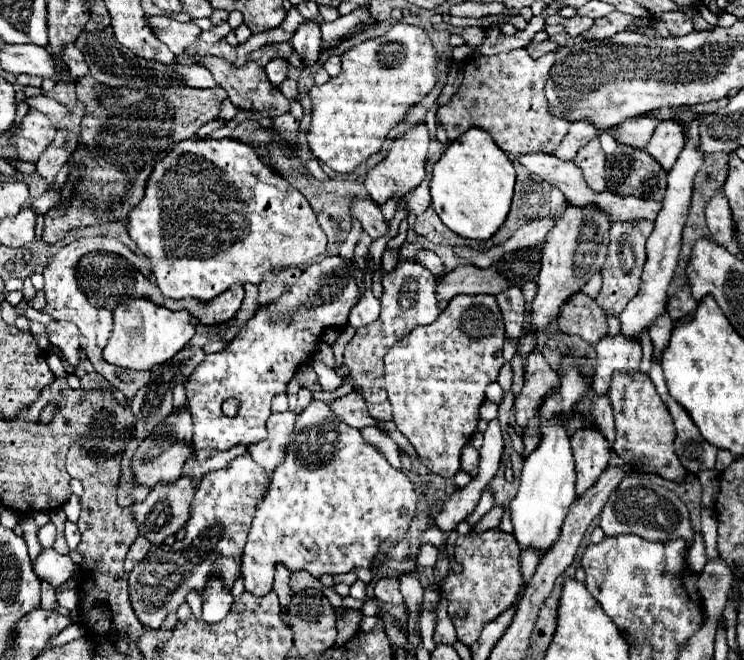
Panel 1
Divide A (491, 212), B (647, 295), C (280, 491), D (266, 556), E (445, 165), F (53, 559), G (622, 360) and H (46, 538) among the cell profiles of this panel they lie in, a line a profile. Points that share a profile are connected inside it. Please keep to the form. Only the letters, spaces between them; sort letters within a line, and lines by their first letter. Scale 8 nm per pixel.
A E
B
C D
F
G
H

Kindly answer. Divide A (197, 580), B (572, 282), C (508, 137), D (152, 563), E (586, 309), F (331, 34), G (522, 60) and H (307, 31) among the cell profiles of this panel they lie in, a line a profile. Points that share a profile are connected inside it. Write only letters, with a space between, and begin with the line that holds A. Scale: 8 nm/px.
A D
B
C G
E
F
H

